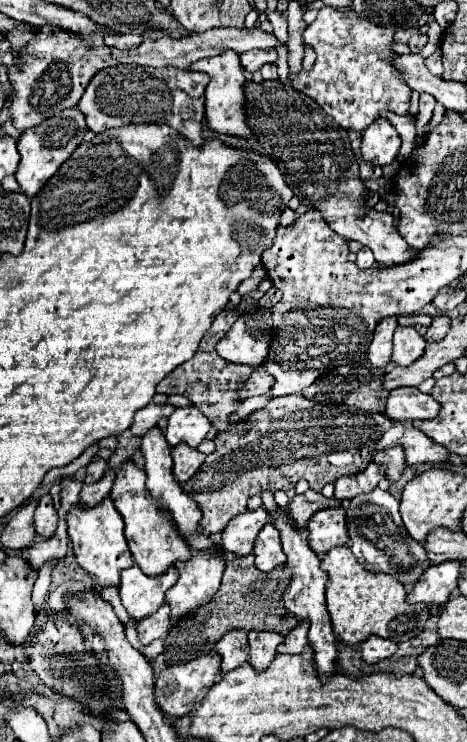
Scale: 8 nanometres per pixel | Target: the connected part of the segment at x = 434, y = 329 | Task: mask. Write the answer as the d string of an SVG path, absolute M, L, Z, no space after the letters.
M438 315L438 317L434 317L432 325L428 327L424 339L426 339L426 341L442 341L442 339L446 337L448 329L450 329L450 317Z

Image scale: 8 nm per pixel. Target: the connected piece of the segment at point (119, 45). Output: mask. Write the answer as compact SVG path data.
M108 35L108 37L104 37L104 43L108 47L116 47L120 51L126 51L126 49L138 47L142 43L142 35Z

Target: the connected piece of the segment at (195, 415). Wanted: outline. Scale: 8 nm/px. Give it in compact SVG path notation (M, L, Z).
M182 407L176 409L168 417L168 429L166 429L166 441L174 447L180 441L186 441L190 447L198 447L200 441L206 437L210 429L208 419L200 413L196 407Z

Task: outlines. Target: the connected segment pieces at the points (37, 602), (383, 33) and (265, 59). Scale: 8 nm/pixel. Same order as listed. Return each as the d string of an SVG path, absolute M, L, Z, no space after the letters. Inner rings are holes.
M56 561L42 565L42 569L38 571L38 579L36 579L32 591L32 601L36 609L41 609L48 597L48 585L50 585L50 575L52 575L54 567L56 567Z
M322 7L316 21L304 31L304 41L314 47L318 59L310 71L290 75L294 89L312 97L348 131L364 131L380 111L408 115L410 89L388 63L394 55L390 49L394 31L394 27L378 27L366 19L358 19L352 9L340 13L334 7Z
M248 51L248 53L242 53L240 55L240 65L242 69L254 73L258 69L262 69L262 65L266 63L276 63L278 55L274 51Z

